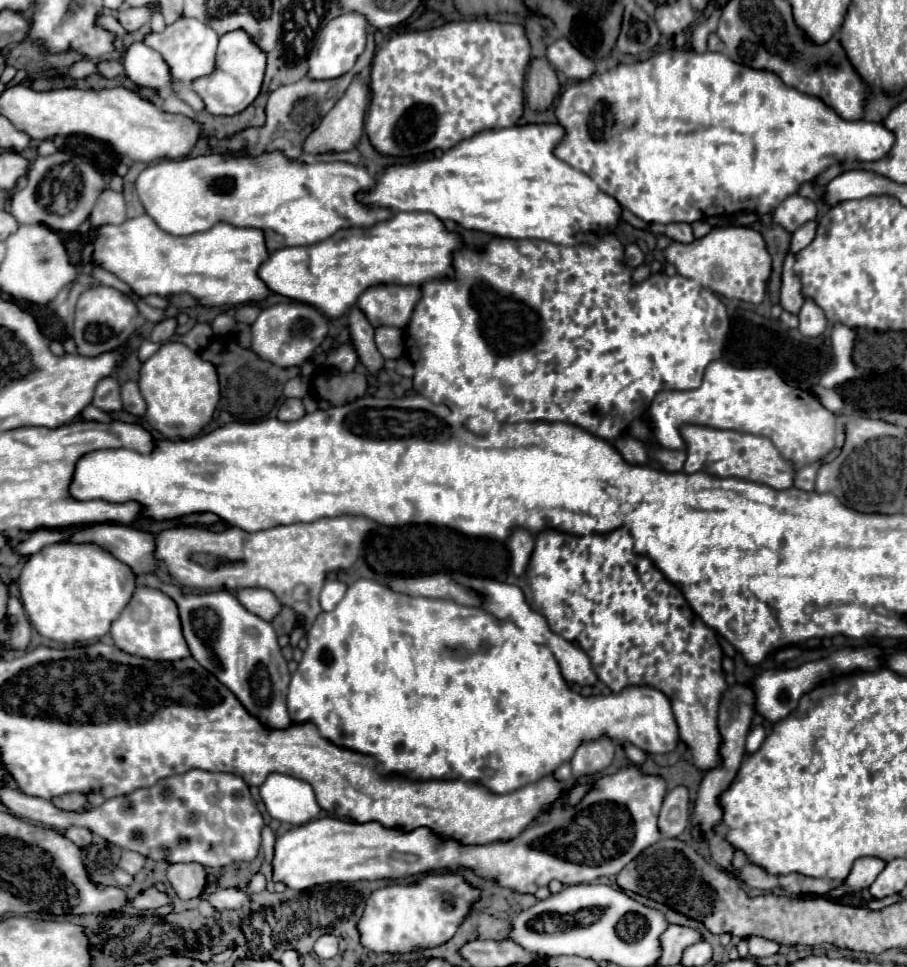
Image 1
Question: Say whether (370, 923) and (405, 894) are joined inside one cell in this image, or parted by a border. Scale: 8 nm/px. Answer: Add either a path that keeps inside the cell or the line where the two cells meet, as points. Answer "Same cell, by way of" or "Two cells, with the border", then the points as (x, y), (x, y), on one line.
Same cell, by way of (394, 918)

